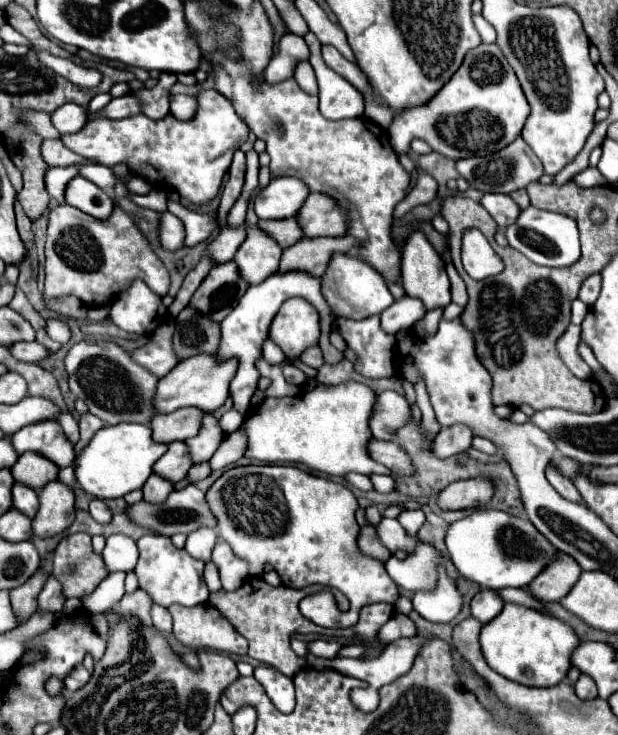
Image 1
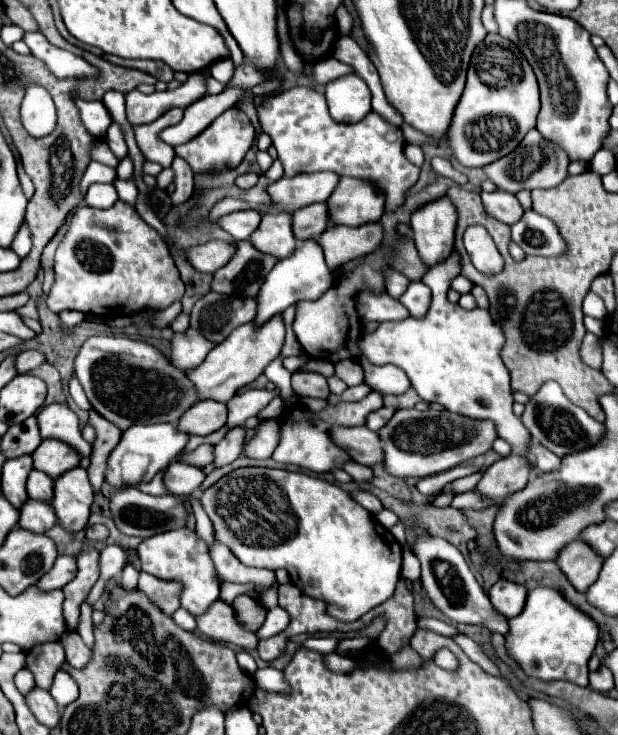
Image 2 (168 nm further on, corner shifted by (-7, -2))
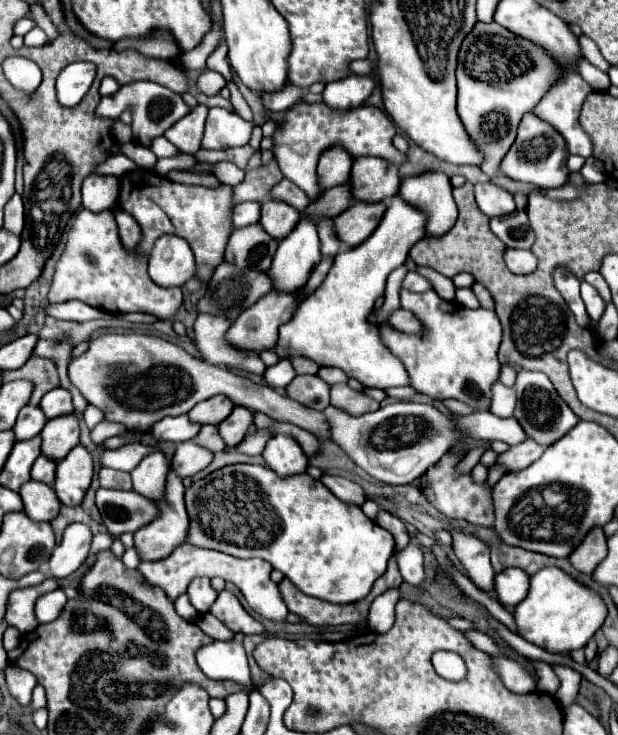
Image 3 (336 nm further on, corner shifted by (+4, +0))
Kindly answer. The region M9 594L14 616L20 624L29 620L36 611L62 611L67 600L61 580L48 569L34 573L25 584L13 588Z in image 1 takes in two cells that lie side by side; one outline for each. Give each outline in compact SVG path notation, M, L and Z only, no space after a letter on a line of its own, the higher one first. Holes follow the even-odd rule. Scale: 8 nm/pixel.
M48 569L34 573L25 584L9 591L11 607L20 624L29 620L38 611L37 596L45 584L45 579L48 579L49 573Z
M51 572L41 591L37 596L38 611L47 611L57 613L64 609L64 603L67 598L64 597L63 584L59 578L54 577Z

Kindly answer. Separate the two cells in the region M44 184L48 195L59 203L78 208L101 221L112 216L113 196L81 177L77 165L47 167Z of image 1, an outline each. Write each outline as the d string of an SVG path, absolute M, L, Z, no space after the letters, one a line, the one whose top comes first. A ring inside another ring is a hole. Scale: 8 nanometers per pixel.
M77 165L49 166L45 170L44 184L48 195L59 203L65 203L65 186L79 175Z
M80 175L69 180L65 186L65 204L101 221L111 218L115 208L111 194Z

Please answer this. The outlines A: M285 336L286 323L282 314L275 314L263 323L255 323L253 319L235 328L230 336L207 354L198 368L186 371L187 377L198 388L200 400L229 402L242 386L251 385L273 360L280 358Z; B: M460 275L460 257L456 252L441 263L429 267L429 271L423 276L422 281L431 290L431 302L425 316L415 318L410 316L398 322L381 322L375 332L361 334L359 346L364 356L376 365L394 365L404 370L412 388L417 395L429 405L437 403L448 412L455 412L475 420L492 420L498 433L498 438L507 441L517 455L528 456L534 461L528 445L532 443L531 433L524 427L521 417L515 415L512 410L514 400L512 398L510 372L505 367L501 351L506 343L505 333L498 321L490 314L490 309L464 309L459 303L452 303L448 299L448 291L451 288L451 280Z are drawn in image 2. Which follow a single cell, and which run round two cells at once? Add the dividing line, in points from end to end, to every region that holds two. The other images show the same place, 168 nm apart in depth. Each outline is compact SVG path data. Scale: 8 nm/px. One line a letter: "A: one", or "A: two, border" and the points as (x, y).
A: one
B: one

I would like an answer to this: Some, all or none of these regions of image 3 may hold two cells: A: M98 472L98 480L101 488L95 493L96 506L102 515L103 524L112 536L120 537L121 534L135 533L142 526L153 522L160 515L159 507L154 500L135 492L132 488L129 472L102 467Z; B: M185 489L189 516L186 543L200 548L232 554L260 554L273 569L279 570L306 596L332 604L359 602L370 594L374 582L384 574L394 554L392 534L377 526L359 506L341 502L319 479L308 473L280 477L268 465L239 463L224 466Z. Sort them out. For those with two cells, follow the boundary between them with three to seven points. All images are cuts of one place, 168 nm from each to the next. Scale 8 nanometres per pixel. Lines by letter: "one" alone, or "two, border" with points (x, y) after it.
A: two, border (101, 488), (117, 489), (132, 490)
B: one

